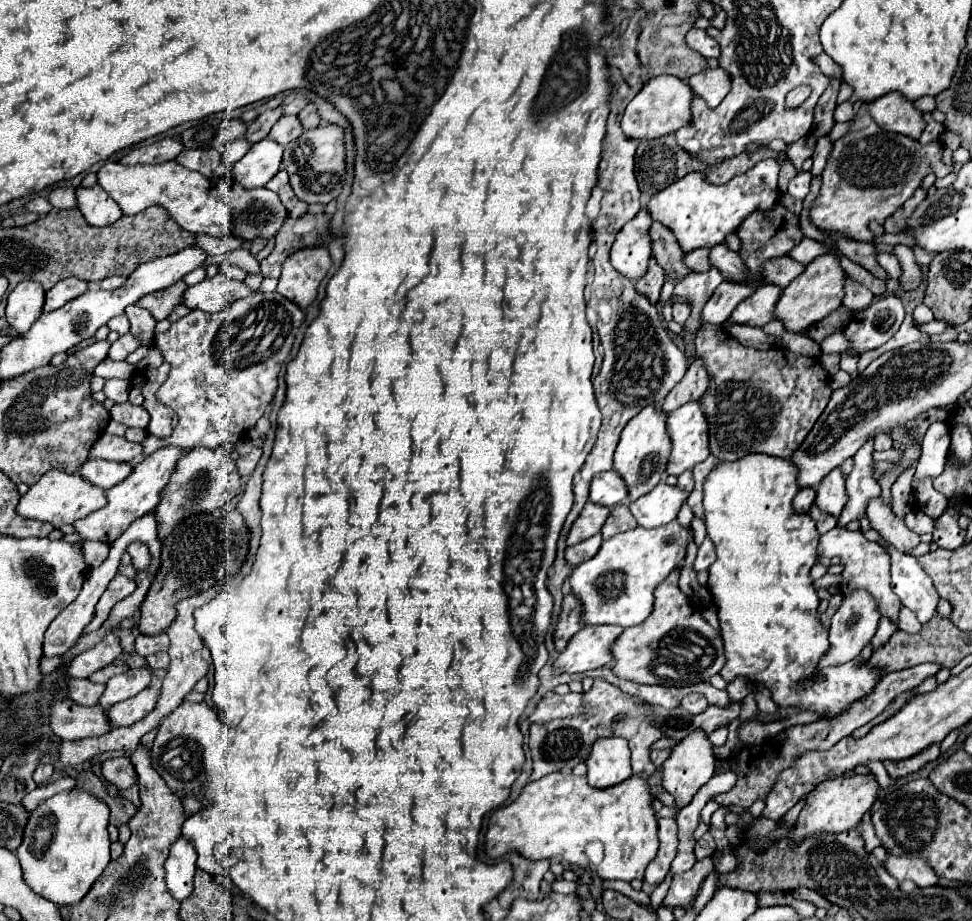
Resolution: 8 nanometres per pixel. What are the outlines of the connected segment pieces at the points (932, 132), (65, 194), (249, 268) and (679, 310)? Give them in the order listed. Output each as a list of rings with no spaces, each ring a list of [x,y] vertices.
[[[925,112],[925,114],[923,114],[923,120],[925,120],[925,130],[923,130],[923,134],[921,134],[921,144],[927,144],[927,142],[933,140],[933,138],[939,138],[939,136],[945,132],[943,124],[935,122],[931,114]]]
[[[55,188],[49,194],[49,202],[55,208],[75,208],[77,206],[77,196],[75,196],[75,188]]]
[[[241,247],[235,249],[233,252],[229,252],[229,254],[209,256],[209,258],[207,258],[207,262],[205,262],[205,266],[215,264],[215,262],[219,262],[219,264],[221,264],[221,262],[225,262],[226,260],[229,260],[231,265],[245,270],[248,274],[258,273],[260,271],[260,264],[256,258],[249,250]]]
[[[675,302],[673,304],[673,320],[675,322],[685,324],[685,320],[689,318],[689,312],[691,312],[691,308],[685,302]]]

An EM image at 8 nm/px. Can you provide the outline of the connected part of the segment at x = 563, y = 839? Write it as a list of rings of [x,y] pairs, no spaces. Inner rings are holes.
[[[549,774],[541,780],[529,782],[519,798],[507,806],[501,806],[491,816],[491,824],[487,830],[487,854],[491,858],[503,856],[507,850],[517,850],[529,860],[553,860],[559,858],[563,862],[581,866],[593,872],[602,880],[625,880],[631,882],[635,878],[643,880],[643,872],[647,864],[655,858],[659,848],[657,838],[657,818],[651,806],[653,802],[651,786],[647,778],[633,774],[625,784],[617,784],[613,788],[593,788],[587,784],[585,776],[575,774]]]

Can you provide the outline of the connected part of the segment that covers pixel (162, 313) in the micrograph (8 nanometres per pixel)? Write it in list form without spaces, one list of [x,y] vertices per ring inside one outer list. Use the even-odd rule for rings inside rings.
[[[181,280],[181,282],[175,282],[169,288],[163,288],[159,292],[143,296],[137,304],[141,308],[147,308],[155,316],[155,320],[163,320],[163,318],[167,318],[171,314],[171,310],[175,306],[181,304],[181,296],[183,296],[185,288],[187,288],[187,284]]]

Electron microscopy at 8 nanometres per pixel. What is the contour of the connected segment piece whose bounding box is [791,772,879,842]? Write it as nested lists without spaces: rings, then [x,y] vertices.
[[[873,772],[869,774],[851,774],[851,776],[837,776],[837,780],[825,780],[825,784],[819,784],[807,798],[805,808],[799,814],[799,820],[795,824],[795,830],[791,838],[799,842],[807,834],[813,832],[843,832],[855,828],[863,814],[871,810],[871,806],[877,800],[879,782]]]

